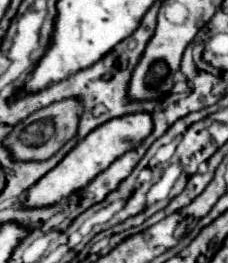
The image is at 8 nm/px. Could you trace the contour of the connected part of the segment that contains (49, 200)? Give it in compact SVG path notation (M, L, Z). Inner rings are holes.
M132 113L118 119L112 119L98 129L94 129L86 139L82 139L52 171L44 175L44 179L36 181L28 191L24 199L24 207L36 209L36 207L50 207L64 199L68 199L72 193L84 189L100 171L104 171L114 159L124 155L128 149L134 149L140 145L152 131L152 119L148 113Z

